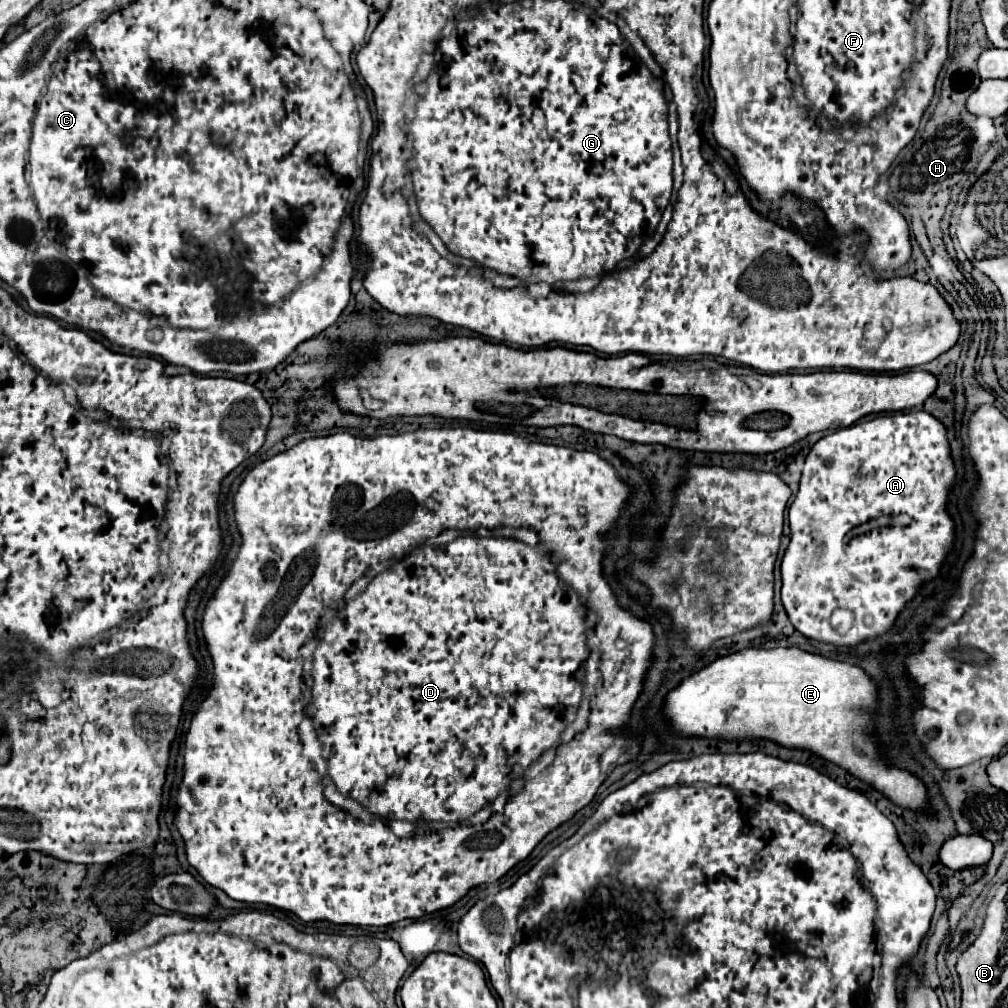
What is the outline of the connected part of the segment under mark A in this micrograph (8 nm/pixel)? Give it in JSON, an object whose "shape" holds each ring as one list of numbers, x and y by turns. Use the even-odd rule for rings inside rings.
{"shape":[[926,411,878,415,822,437,806,457,800,491,788,509,790,543,782,557,782,603,792,625,808,639,834,645,858,645,886,633,918,587,938,575,952,547,954,523,946,511,946,497,954,477,946,429],[900,513,910,515,912,523,854,535,854,529,870,519],[838,607,854,613,854,625,844,635,830,625,830,615]]}

